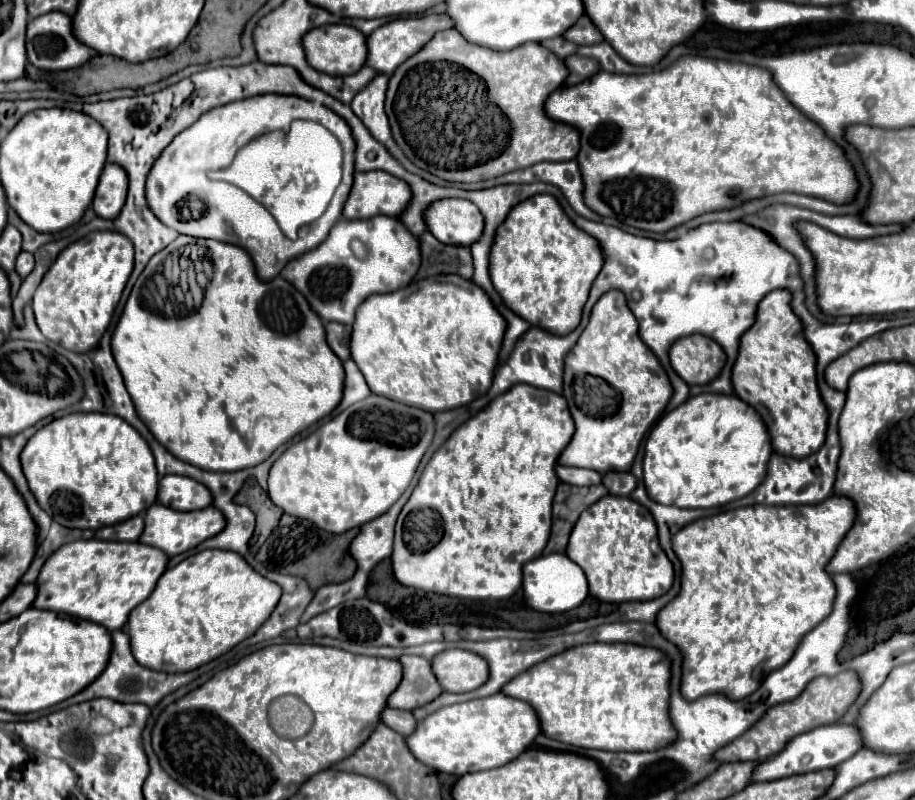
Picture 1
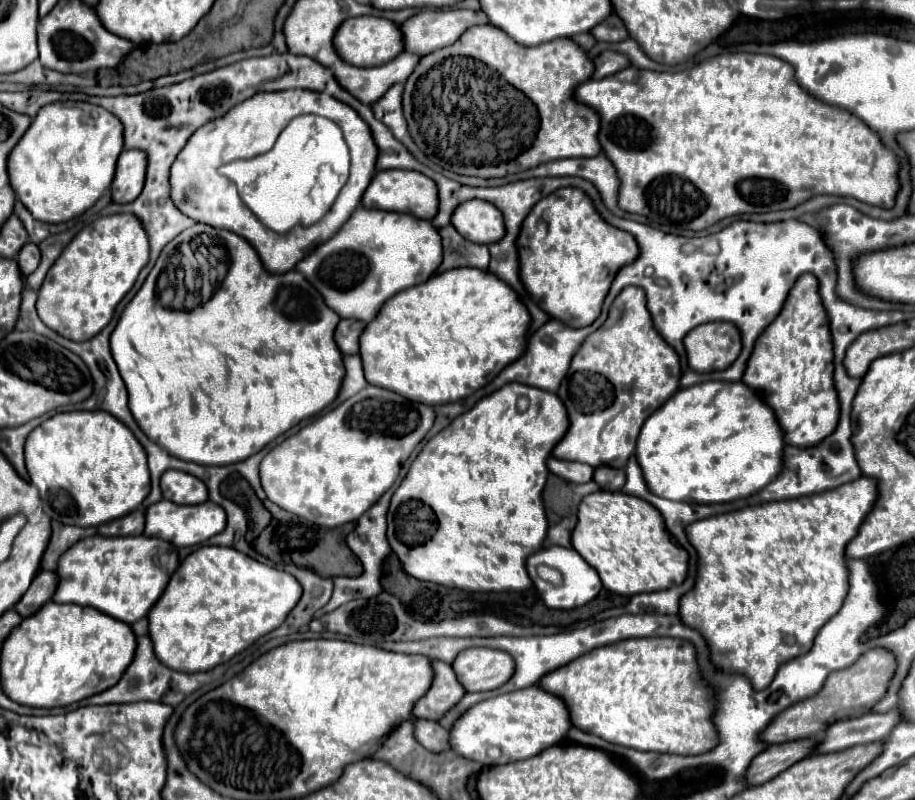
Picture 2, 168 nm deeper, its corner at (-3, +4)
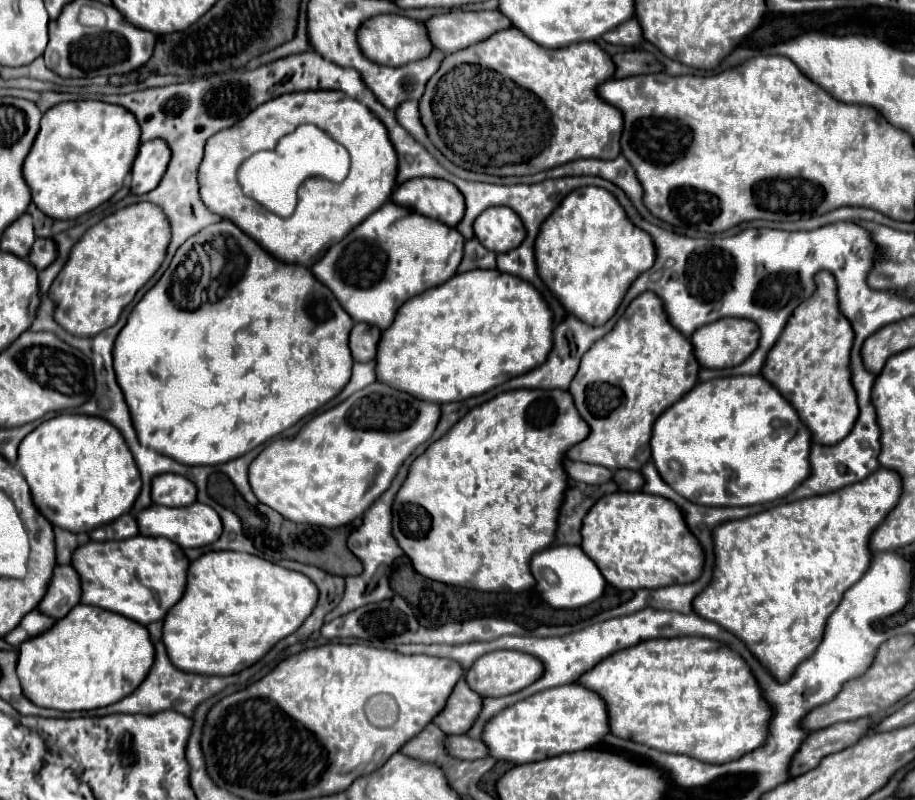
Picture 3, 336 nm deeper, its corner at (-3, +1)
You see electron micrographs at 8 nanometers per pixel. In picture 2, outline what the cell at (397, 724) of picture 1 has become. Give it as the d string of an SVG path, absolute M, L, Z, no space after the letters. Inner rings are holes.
M417 720L415 724L415 738L431 752L439 754L439 752L447 752L451 750L449 744L449 730L445 730L443 726L439 726L433 720Z

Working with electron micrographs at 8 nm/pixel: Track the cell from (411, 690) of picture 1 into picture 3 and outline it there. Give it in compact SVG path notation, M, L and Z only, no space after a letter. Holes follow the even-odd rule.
M459 679L447 697L445 709L433 719L433 723L445 735L463 735L481 711L481 697L471 691L465 679Z

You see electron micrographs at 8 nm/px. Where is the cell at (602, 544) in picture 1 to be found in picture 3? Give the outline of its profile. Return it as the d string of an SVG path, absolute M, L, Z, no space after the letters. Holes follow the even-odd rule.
M617 491L601 497L585 515L581 537L581 549L599 567L605 581L621 591L689 583L701 575L703 551L697 539L685 529L677 505L657 495Z

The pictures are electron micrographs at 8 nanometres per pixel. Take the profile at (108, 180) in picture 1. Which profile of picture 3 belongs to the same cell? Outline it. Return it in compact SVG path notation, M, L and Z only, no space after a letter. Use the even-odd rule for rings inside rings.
M147 141L139 147L139 153L131 167L131 193L143 195L155 189L169 163L169 147L165 141Z

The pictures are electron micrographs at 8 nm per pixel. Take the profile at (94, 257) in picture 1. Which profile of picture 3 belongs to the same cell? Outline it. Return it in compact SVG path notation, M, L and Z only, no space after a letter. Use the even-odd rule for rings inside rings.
M151 203L129 205L93 225L73 245L65 267L47 293L55 305L55 321L75 337L95 337L115 325L121 311L163 263L167 245L169 221Z

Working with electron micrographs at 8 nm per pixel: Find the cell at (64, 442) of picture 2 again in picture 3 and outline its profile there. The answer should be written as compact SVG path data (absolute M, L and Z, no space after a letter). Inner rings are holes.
M65 413L43 421L25 437L25 441L21 441L17 465L31 487L31 497L39 513L53 525L73 533L89 533L129 513L137 495L141 493L141 475L123 435L109 421L93 415Z

